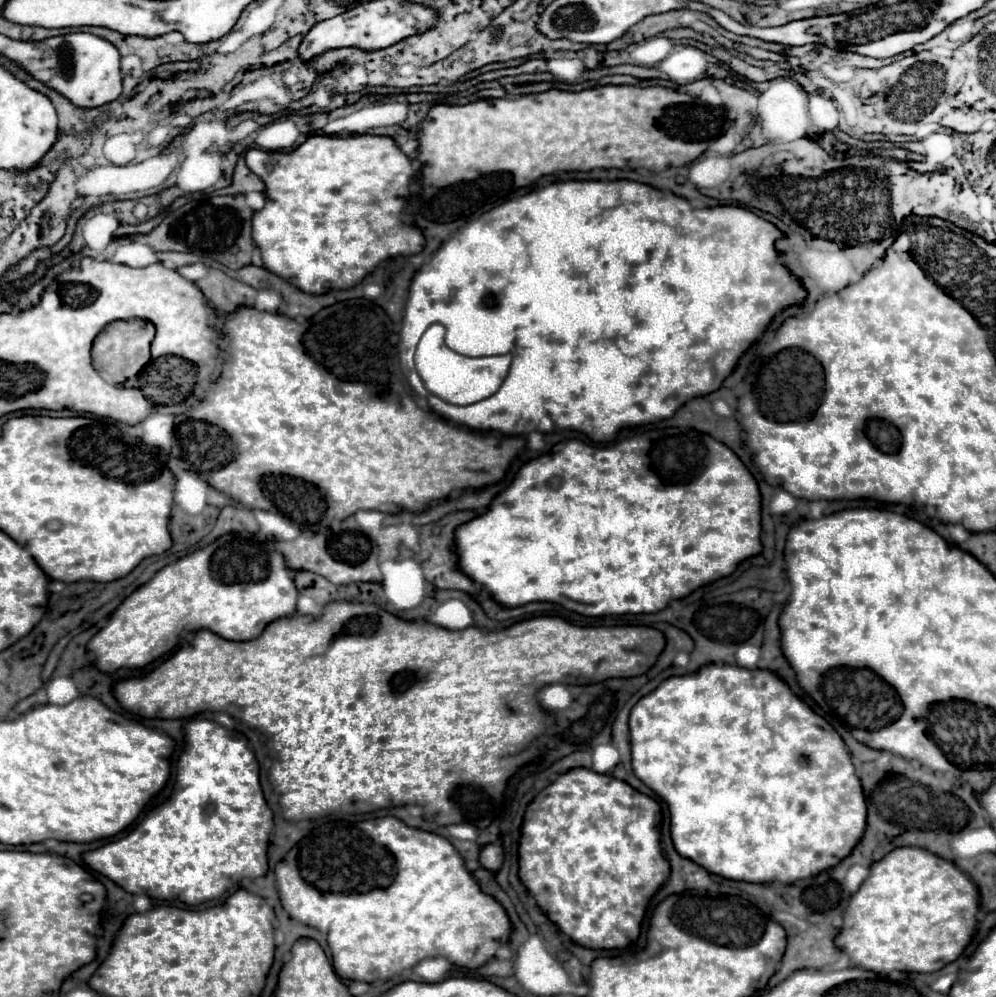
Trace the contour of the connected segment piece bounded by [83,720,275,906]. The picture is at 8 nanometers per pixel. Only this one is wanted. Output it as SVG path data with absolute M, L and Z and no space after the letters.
M193 720L185 726L187 746L177 762L177 784L173 796L151 810L123 838L103 844L83 856L95 872L107 876L131 894L147 894L153 900L183 902L197 906L207 900L221 898L231 884L243 878L261 878L267 874L269 836L275 826L273 812L267 806L259 782L259 764L245 736L227 730L211 720Z

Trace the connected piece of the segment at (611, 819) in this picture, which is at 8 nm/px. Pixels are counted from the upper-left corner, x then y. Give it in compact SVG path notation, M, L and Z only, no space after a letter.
M575 768L559 776L527 808L519 844L519 876L549 920L579 946L623 950L635 944L641 936L649 900L669 874L671 866L661 850L661 806L623 780Z

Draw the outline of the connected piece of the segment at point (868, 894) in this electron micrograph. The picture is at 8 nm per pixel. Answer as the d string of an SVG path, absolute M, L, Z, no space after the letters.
M895 848L871 866L869 878L849 900L845 910L845 928L837 936L837 946L841 946L857 966L869 968L879 975L887 975L893 970L937 972L957 960L971 944L977 932L977 910L979 888L971 876L961 872L953 862L935 856L933 852L925 852L923 848Z

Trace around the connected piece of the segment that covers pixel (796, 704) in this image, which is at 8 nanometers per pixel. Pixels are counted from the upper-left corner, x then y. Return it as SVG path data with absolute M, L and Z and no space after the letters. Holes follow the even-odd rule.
M709 664L701 670L669 678L659 684L659 688L647 696L643 696L631 710L629 716L629 728L631 728L631 754L633 754L633 772L635 776L649 786L659 798L663 798L671 812L671 838L677 848L677 852L683 858L689 858L703 866L705 870L719 874L729 880L743 880L743 882L781 882L781 884L793 884L797 880L817 876L833 866L837 866L853 848L861 842L861 836L865 832L865 796L861 788L861 780L855 772L855 766L851 762L851 756L845 748L845 742L841 736L833 730L831 724L825 722L819 714L815 714L799 696L791 692L791 688L771 670L749 670L729 664ZM799 754L809 756L809 764L799 764Z

